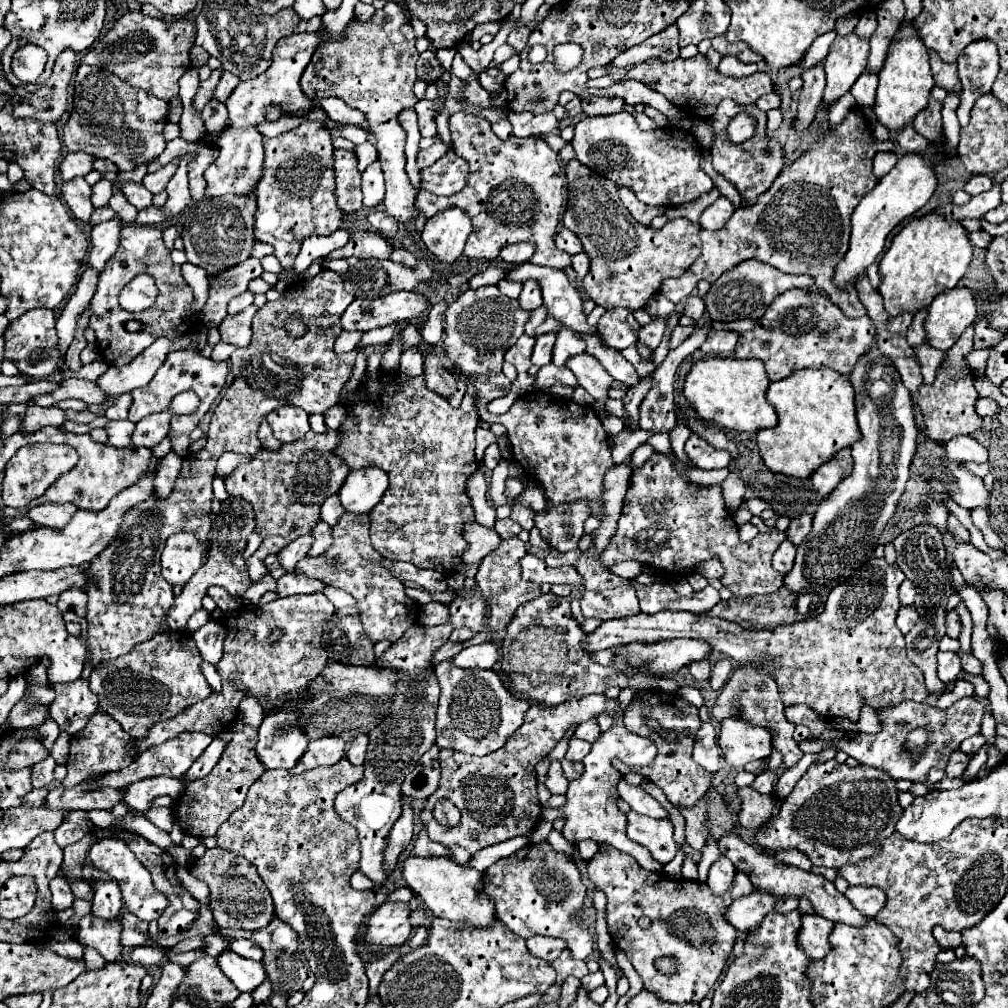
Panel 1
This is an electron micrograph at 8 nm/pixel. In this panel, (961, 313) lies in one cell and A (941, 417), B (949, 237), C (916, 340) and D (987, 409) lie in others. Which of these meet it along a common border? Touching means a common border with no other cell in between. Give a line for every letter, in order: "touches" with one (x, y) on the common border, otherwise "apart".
A: touches (960, 336)
B: touches (940, 293)
C: touches (924, 327)
D: apart

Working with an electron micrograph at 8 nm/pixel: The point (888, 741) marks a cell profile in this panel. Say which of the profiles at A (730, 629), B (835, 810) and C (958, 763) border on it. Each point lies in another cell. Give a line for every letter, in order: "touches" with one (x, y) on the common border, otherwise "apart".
A: touches (900, 702)
B: touches (880, 768)
C: touches (948, 759)

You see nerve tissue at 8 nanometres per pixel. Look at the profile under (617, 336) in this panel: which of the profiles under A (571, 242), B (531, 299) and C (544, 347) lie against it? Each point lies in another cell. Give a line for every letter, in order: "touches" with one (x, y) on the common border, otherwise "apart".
A: apart
B: apart
C: apart

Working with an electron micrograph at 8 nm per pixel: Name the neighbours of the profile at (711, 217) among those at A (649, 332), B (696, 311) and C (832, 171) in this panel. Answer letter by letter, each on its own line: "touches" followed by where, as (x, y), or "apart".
A: apart
B: apart
C: touches (720, 227)

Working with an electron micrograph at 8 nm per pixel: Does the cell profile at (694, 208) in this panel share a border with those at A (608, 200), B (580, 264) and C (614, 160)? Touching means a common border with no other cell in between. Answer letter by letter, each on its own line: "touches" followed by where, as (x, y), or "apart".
A: touches (686, 218)
B: apart
C: touches (690, 201)

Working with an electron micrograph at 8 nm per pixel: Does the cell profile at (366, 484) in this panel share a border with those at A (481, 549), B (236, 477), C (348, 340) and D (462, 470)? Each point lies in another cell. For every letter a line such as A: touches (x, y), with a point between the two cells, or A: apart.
A: apart
B: touches (343, 482)
C: apart
D: touches (386, 487)

